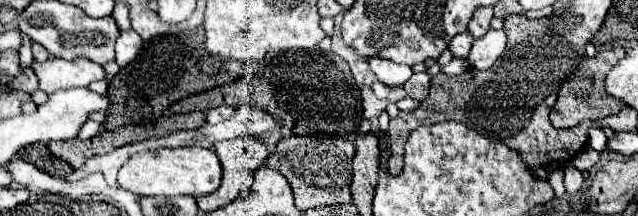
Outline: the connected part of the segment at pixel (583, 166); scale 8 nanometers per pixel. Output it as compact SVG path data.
M587 146L573 162L569 162L569 166L575 166L579 170L589 170L597 162L597 158L599 158L599 152L595 152L593 148Z

